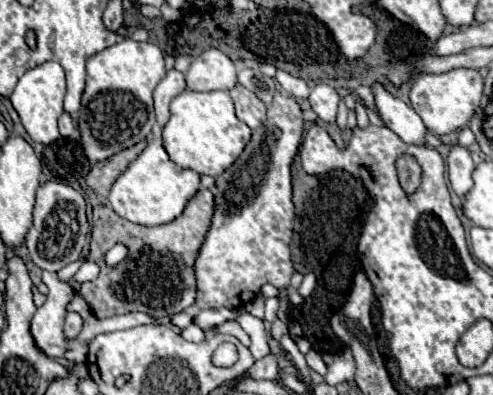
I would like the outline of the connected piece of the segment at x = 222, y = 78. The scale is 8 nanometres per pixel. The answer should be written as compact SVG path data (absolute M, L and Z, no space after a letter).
M208 49L192 61L186 83L192 91L232 89L236 85L236 65L222 51Z

